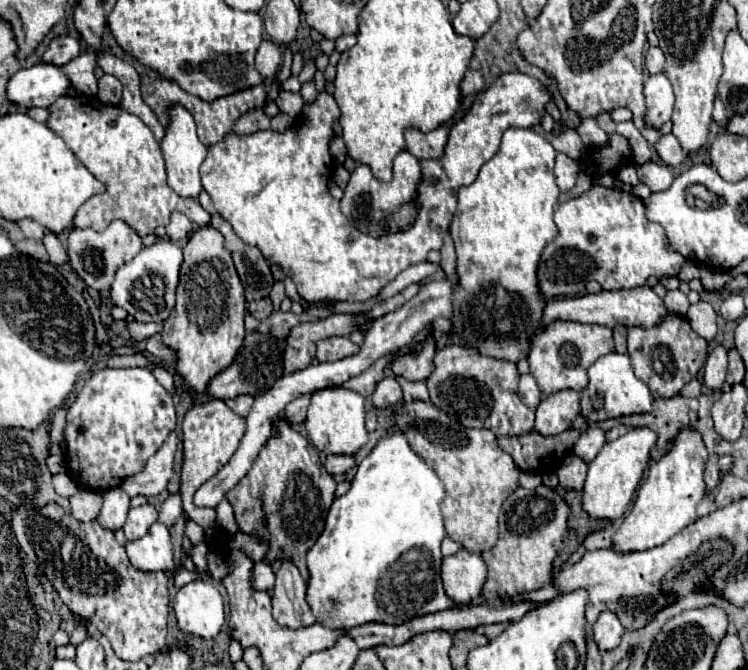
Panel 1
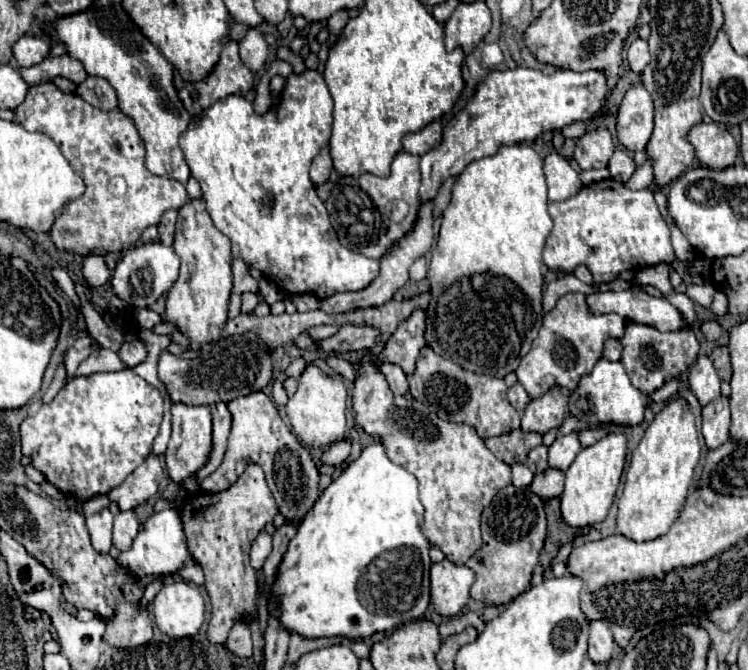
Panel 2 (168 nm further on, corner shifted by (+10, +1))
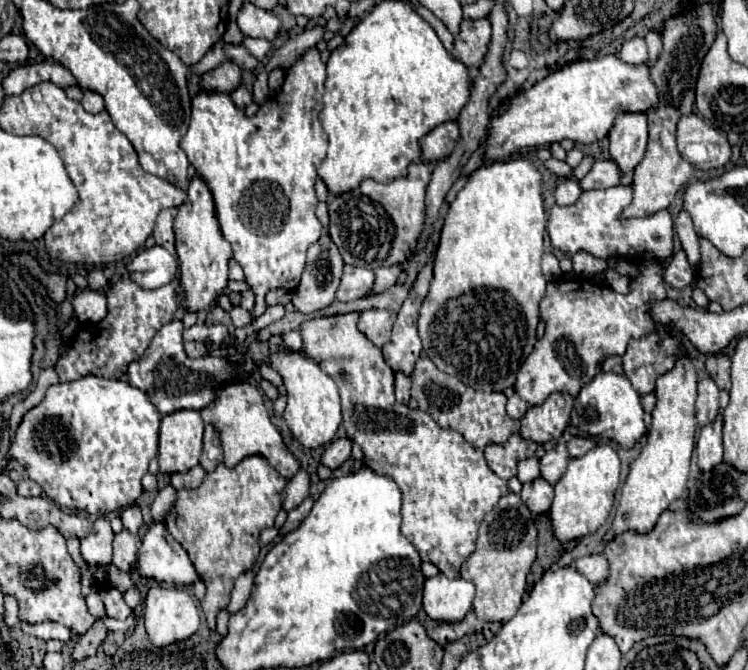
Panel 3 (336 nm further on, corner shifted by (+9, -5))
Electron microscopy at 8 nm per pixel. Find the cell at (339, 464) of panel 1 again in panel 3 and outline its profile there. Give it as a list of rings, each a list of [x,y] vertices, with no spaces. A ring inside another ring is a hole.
[[[350,438],[332,440],[322,454],[322,464],[330,470],[336,470],[338,466],[342,466],[350,458],[350,450],[352,450],[352,440]]]

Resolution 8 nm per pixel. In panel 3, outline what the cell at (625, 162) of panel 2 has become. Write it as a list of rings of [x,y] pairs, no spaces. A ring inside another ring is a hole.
[[[612,160],[596,162],[590,172],[580,180],[582,190],[594,190],[594,188],[612,188],[620,182],[620,170]]]

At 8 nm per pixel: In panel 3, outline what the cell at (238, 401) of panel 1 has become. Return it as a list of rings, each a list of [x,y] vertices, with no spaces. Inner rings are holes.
[[[206,426],[204,428],[204,448],[202,448],[202,456],[200,456],[200,466],[204,470],[214,470],[218,464],[222,462],[222,446],[220,446],[220,438],[218,432],[214,430],[214,426]]]

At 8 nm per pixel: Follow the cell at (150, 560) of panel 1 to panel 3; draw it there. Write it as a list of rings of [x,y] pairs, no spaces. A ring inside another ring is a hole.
[[[154,522],[142,538],[142,550],[134,564],[140,576],[172,586],[188,586],[198,580],[194,564],[180,542],[172,538],[164,522]]]

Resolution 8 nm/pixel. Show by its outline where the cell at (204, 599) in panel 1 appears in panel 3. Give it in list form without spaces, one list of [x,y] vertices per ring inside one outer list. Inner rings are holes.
[[[156,586],[148,590],[148,596],[144,600],[144,626],[150,642],[154,646],[168,646],[180,640],[190,638],[198,626],[200,626],[200,612],[194,604],[194,600],[180,588],[174,586]]]

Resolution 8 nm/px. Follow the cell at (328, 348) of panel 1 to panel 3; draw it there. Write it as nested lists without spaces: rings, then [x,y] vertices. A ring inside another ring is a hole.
[[[366,310],[360,316],[358,328],[364,332],[376,346],[384,346],[390,340],[392,332],[392,312],[390,310]]]

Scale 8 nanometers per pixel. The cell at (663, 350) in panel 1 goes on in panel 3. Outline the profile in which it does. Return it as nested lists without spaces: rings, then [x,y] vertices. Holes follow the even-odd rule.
[[[654,330],[652,334],[648,334],[648,336],[640,338],[640,340],[632,340],[628,344],[628,350],[626,350],[624,358],[622,358],[624,360],[624,374],[632,382],[634,390],[638,394],[648,394],[648,392],[654,392],[656,378],[660,374],[672,370],[678,356],[680,356],[680,340]]]

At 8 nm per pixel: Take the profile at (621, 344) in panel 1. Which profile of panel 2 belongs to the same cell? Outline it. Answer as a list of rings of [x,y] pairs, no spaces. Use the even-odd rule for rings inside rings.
[[[609,338],[607,342],[605,342],[605,350],[603,350],[603,358],[607,358],[607,360],[619,360],[621,358],[621,344],[619,344],[619,340],[617,338]]]

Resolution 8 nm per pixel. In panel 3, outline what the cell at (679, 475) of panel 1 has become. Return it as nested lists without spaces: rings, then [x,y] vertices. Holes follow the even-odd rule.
[[[686,354],[678,358],[674,370],[668,370],[666,374],[662,374],[662,378],[658,378],[654,390],[656,406],[652,410],[652,426],[646,436],[646,446],[642,448],[640,456],[630,464],[630,472],[622,486],[622,498],[616,516],[604,536],[606,542],[626,530],[636,532],[652,530],[658,516],[684,494],[696,434],[696,416],[694,416],[696,382],[698,382],[696,368]]]

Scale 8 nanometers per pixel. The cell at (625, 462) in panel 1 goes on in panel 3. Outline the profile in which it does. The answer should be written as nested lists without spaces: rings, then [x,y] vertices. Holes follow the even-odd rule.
[[[596,446],[580,458],[568,462],[566,474],[554,484],[554,502],[550,506],[550,522],[556,540],[570,542],[594,534],[610,516],[614,492],[620,482],[620,460],[612,446]]]

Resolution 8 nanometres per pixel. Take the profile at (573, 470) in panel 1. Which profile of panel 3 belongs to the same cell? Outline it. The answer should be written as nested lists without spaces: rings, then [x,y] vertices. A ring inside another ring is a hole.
[[[536,478],[522,486],[520,498],[522,498],[522,502],[526,502],[530,512],[546,514],[550,510],[552,498],[554,498],[554,488],[544,478]]]

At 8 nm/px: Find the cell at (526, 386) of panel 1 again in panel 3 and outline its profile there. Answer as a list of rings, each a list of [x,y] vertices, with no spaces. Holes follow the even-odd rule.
[[[512,394],[512,396],[508,398],[506,412],[508,412],[508,416],[510,416],[510,418],[520,420],[520,418],[526,414],[526,410],[528,410],[528,404],[526,404],[518,394]]]

